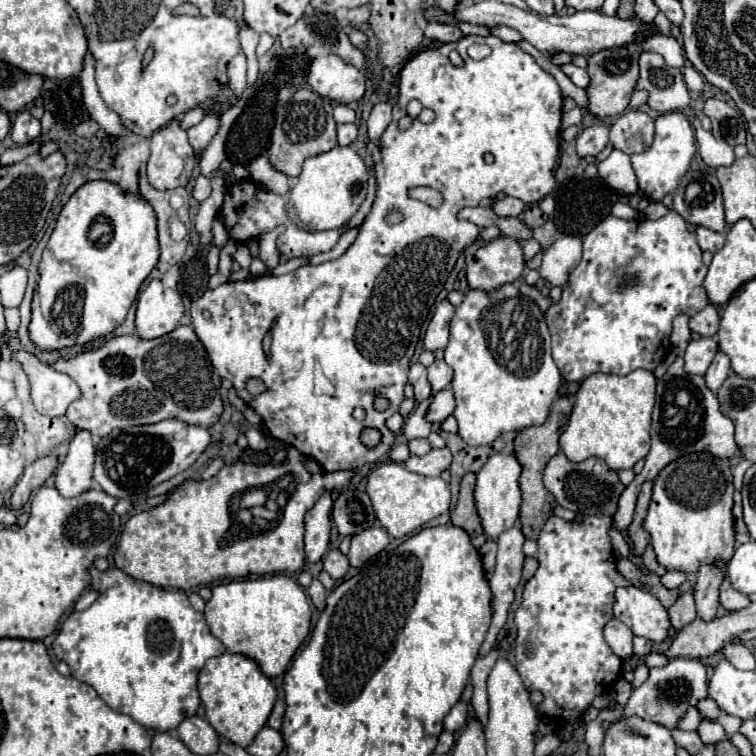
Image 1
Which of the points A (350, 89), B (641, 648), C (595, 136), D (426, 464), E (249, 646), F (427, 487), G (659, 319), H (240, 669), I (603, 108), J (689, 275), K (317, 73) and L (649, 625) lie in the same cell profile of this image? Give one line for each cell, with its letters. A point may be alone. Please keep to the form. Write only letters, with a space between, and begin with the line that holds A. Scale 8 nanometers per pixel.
A K
B
C
D
E
F
G J
H
I
L

